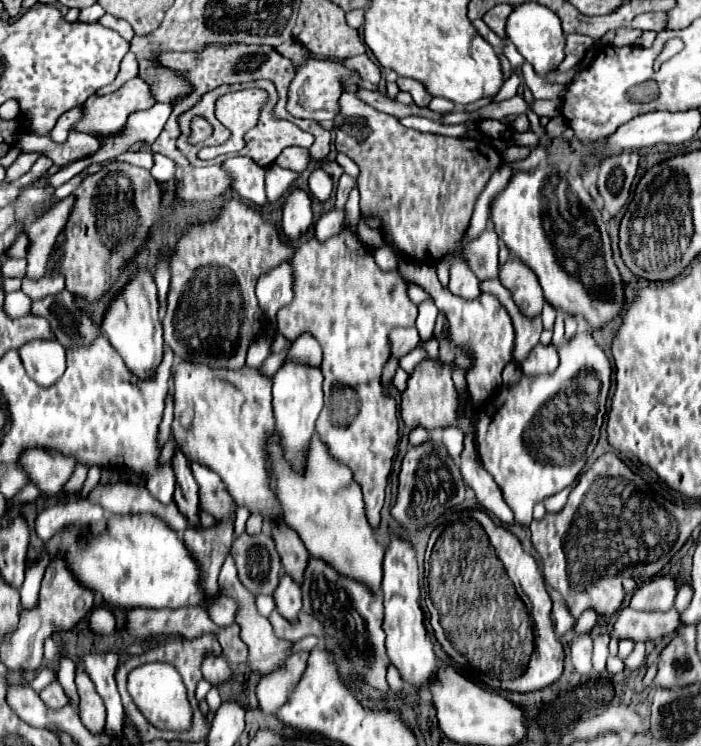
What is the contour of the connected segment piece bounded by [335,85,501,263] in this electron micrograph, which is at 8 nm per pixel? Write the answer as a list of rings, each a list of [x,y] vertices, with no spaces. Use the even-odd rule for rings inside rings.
[[[349,85],[341,95],[341,115],[335,117],[335,147],[359,167],[357,187],[361,191],[361,213],[379,217],[391,233],[395,245],[415,263],[437,263],[461,243],[465,231],[469,229],[475,201],[491,175],[499,169],[501,155],[491,143],[479,139],[445,137],[407,129],[393,115],[381,113],[359,101],[355,91],[357,85]]]

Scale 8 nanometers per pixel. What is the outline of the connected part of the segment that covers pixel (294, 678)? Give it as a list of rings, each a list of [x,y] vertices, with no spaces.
[[[297,653],[287,659],[283,667],[261,679],[261,683],[257,685],[257,697],[263,713],[275,713],[287,701],[287,695],[291,695],[291,691],[301,681],[301,675],[307,667],[307,659],[309,653]]]

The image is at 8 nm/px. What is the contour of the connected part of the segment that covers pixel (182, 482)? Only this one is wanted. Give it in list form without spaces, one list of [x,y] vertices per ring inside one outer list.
[[[181,451],[173,457],[173,467],[177,475],[177,489],[175,489],[175,503],[179,511],[187,517],[189,525],[199,527],[199,487],[191,475],[189,461]]]

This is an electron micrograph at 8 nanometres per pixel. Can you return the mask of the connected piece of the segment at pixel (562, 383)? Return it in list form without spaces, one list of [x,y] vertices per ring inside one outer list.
[[[579,333],[563,347],[559,347],[559,367],[549,375],[523,377],[517,385],[505,387],[497,397],[485,405],[475,423],[477,451],[485,469],[493,475],[495,483],[503,491],[505,503],[515,515],[515,523],[527,527],[533,519],[533,505],[549,495],[573,485],[587,459],[591,457],[599,429],[605,417],[605,401],[611,387],[611,363],[603,349],[593,341],[589,333]]]

